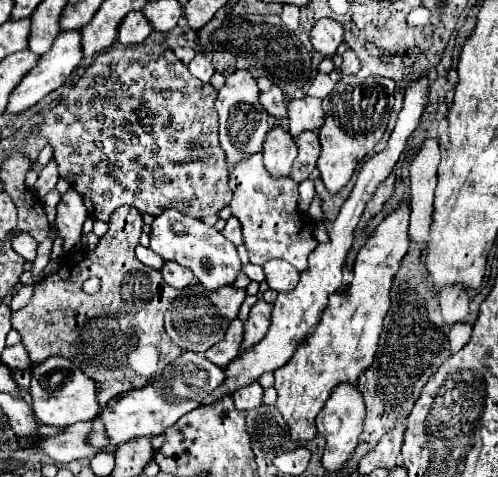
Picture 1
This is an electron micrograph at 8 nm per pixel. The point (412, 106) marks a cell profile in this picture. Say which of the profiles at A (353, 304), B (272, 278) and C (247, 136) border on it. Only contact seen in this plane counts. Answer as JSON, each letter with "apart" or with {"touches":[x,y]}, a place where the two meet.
{"A":{"touches":[309,334]},"B":{"touches":[294,287]},"C":"apart"}

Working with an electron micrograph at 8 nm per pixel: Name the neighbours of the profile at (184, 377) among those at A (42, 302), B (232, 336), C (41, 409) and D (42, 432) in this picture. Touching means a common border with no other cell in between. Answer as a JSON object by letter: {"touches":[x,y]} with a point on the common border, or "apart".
{"A":{"touches":[144,385]},"B":{"touches":[212,362]},"C":{"touches":[96,415]},"D":{"touches":[87,440]}}

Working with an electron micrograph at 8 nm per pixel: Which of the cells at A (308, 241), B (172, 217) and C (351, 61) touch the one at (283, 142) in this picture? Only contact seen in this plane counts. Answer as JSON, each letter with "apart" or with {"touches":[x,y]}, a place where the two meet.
{"A":{"touches":[268,171]},"B":"apart","C":"apart"}

